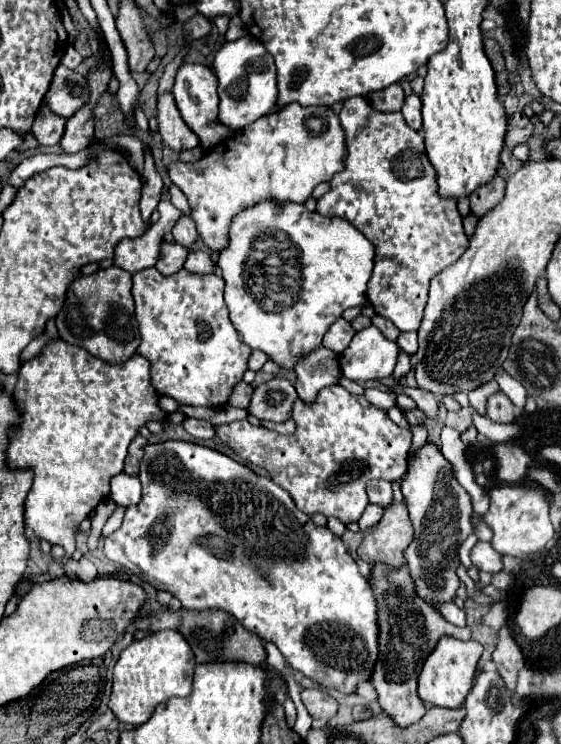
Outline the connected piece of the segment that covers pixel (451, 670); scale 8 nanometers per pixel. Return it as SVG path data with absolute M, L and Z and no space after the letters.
M443 635L437 641L437 647L431 651L431 655L425 659L419 681L417 681L417 691L421 701L429 705L439 705L445 709L459 709L461 703L465 701L467 693L473 687L475 679L475 667L477 661L483 653L483 645L477 641L459 641L449 635Z

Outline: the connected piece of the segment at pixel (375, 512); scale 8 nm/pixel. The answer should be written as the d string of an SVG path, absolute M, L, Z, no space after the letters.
M369 503L369 505L367 505L367 509L363 511L361 519L357 521L357 523L359 523L359 529L361 529L361 531L367 531L367 529L375 527L375 525L377 525L377 521L381 519L381 515L383 515L383 513L385 513L385 509L381 509L381 507L377 507L377 505Z

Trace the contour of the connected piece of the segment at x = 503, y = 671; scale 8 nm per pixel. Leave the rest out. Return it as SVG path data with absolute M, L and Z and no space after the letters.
M503 625L499 631L499 643L493 651L493 663L497 665L497 671L503 677L507 689L515 691L519 671L525 667L525 659L519 645L513 641L507 625Z

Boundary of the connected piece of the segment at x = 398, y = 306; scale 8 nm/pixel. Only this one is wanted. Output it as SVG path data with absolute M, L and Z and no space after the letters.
M357 97L357 99L345 99L343 101L343 109L339 113L339 121L341 121L341 127L345 131L345 149L347 149L347 155L345 155L345 169L337 175L333 175L331 179L331 191L325 193L323 197L317 199L317 211L321 215L327 215L327 217L341 217L341 219L347 219L351 225L355 225L373 245L375 245L375 269L373 269L373 275L367 283L367 301L375 307L377 315L383 315L385 319L393 321L399 331L417 331L419 325L421 325L421 319L423 319L423 309L425 309L425 303L427 303L427 291L429 291L429 281L445 267L453 265L463 253L465 249L469 247L469 237L465 235L463 231L463 217L457 209L457 201L455 199L449 199L449 203L443 203L441 195L437 195L437 173L435 173L435 167L429 163L429 157L425 153L425 145L423 145L423 133L421 131L413 131L411 127L405 125L403 121L403 115L401 113L379 113L375 111L369 101L365 97Z

